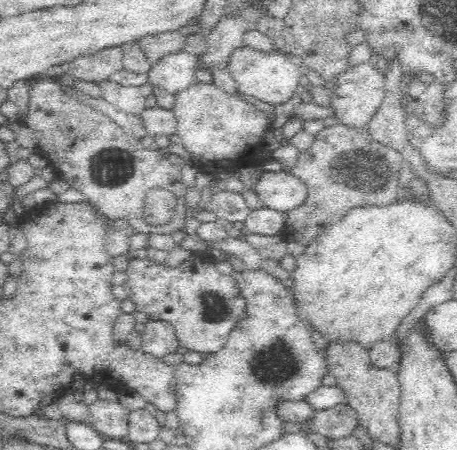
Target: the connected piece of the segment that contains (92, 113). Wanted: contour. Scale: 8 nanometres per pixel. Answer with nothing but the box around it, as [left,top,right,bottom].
[23,78,188,235]

